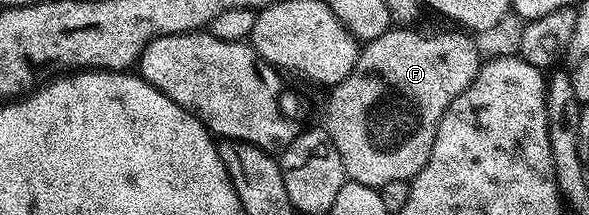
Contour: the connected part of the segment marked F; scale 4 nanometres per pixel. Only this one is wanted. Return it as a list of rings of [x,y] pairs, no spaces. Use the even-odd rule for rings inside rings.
[[[391,27],[383,35],[379,35],[379,39],[368,42],[360,50],[351,75],[347,75],[347,79],[343,79],[337,85],[332,86],[331,92],[328,94],[327,110],[329,109],[329,118],[323,121],[323,125],[324,128],[328,129],[331,139],[335,143],[335,151],[339,151],[339,159],[343,159],[345,176],[350,181],[374,187],[380,187],[383,183],[391,183],[391,179],[412,181],[414,175],[425,166],[431,155],[431,147],[435,143],[435,135],[439,131],[439,123],[443,119],[443,111],[447,111],[447,107],[451,107],[451,99],[455,99],[472,83],[482,67],[481,49],[472,41],[474,38],[468,32],[433,33],[428,37],[427,34],[416,33],[415,30],[416,28],[413,27]]]

